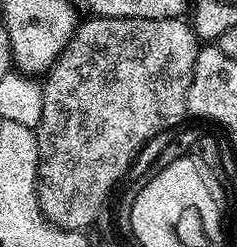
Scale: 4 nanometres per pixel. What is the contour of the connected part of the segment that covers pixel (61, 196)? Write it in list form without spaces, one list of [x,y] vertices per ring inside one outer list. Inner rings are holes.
[[[89,17],[89,20],[78,22],[77,32],[67,41],[63,53],[53,62],[43,82],[42,91],[43,111],[41,123],[35,128],[37,133],[37,148],[39,149],[39,165],[37,166],[37,200],[41,212],[48,217],[56,227],[64,231],[80,231],[89,229],[99,213],[99,205],[110,198],[113,186],[124,180],[125,172],[137,154],[155,137],[164,131],[172,132],[173,127],[187,119],[187,89],[191,85],[191,77],[195,69],[195,57],[199,50],[199,40],[192,26],[184,18],[180,19],[103,19]]]

